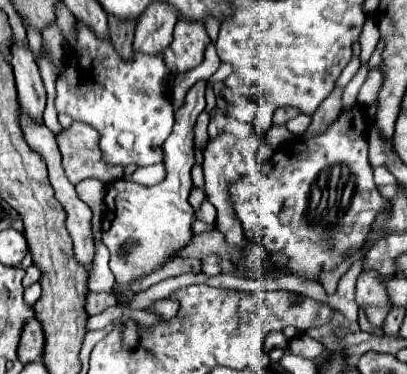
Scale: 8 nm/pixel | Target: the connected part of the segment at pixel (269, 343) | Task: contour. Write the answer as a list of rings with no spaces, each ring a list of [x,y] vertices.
[[[280,331],[271,332],[264,341],[264,349],[269,352],[273,348],[285,348],[288,340]]]

